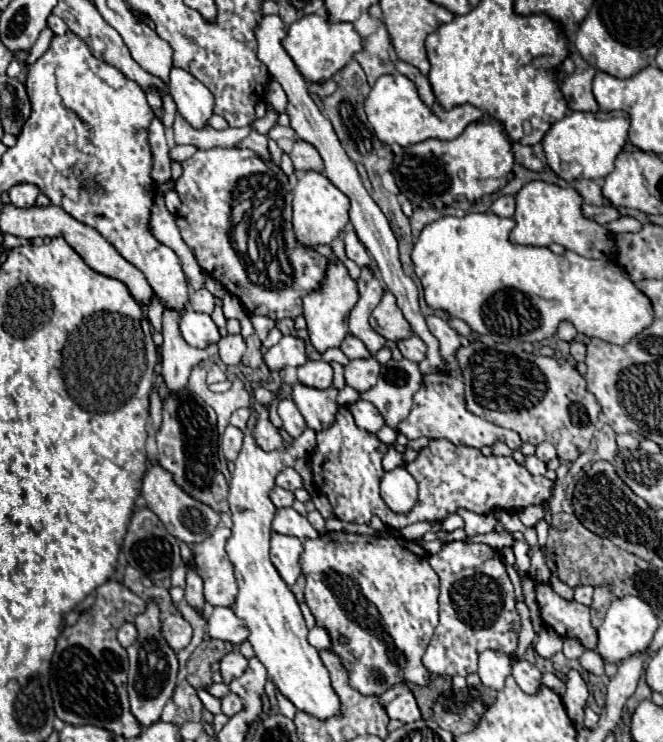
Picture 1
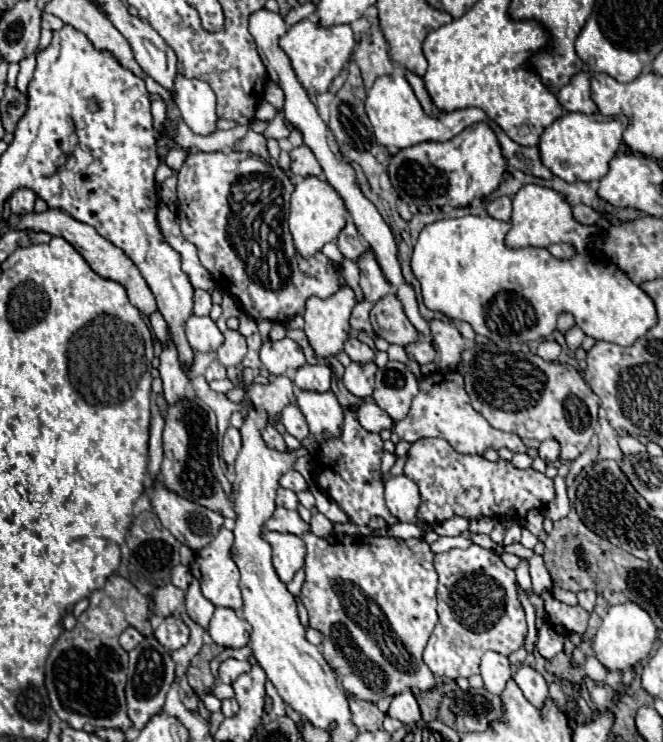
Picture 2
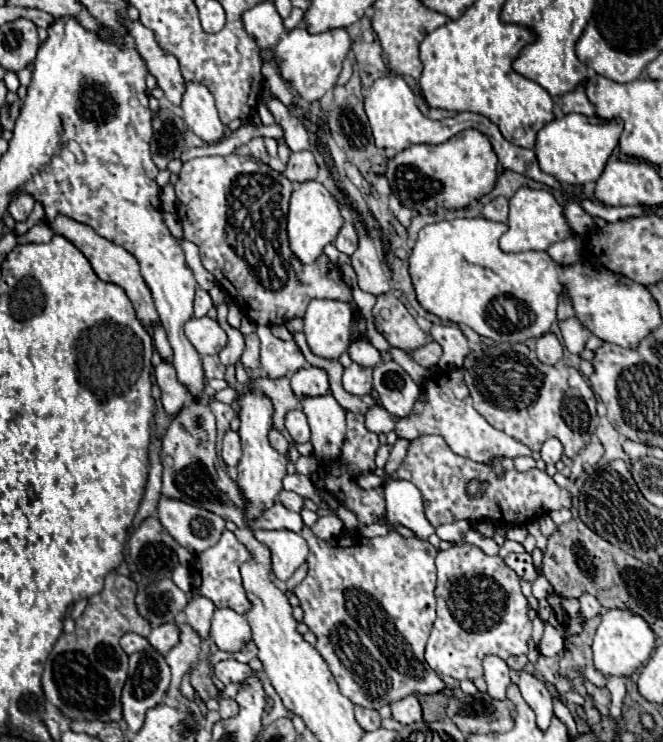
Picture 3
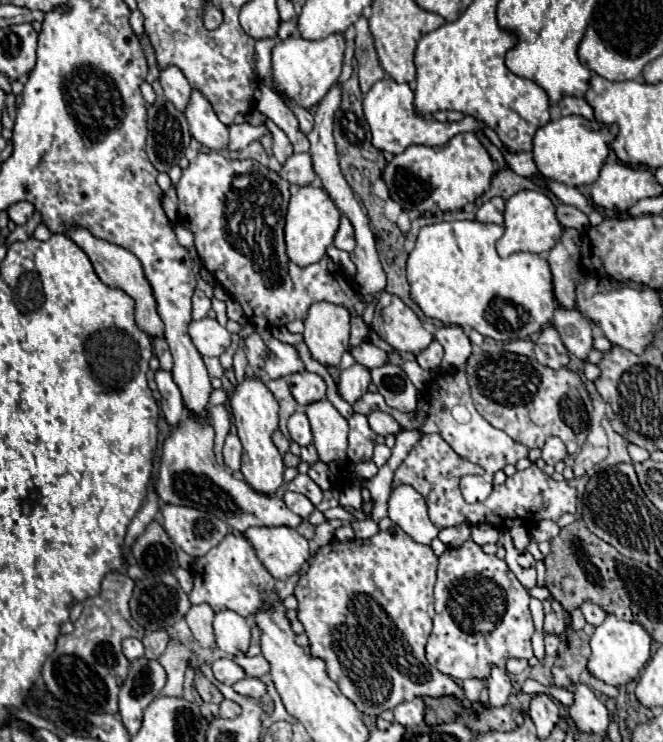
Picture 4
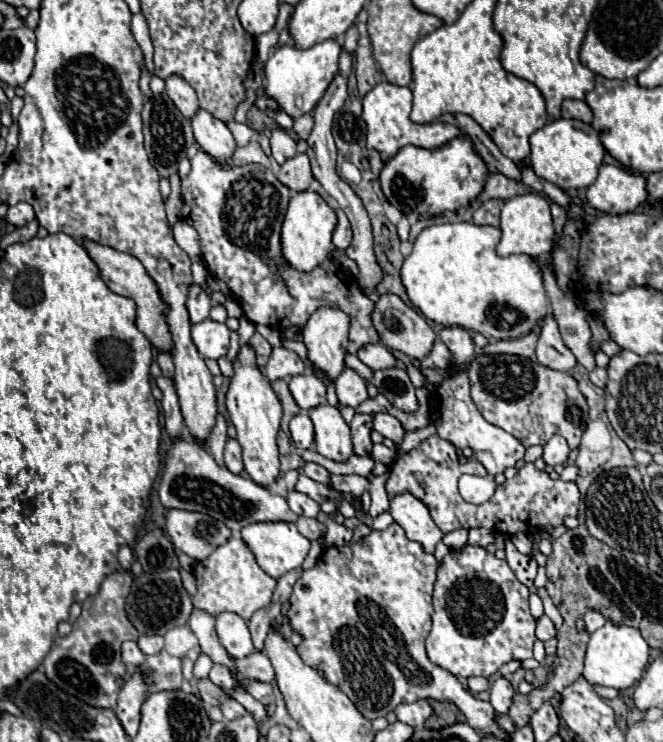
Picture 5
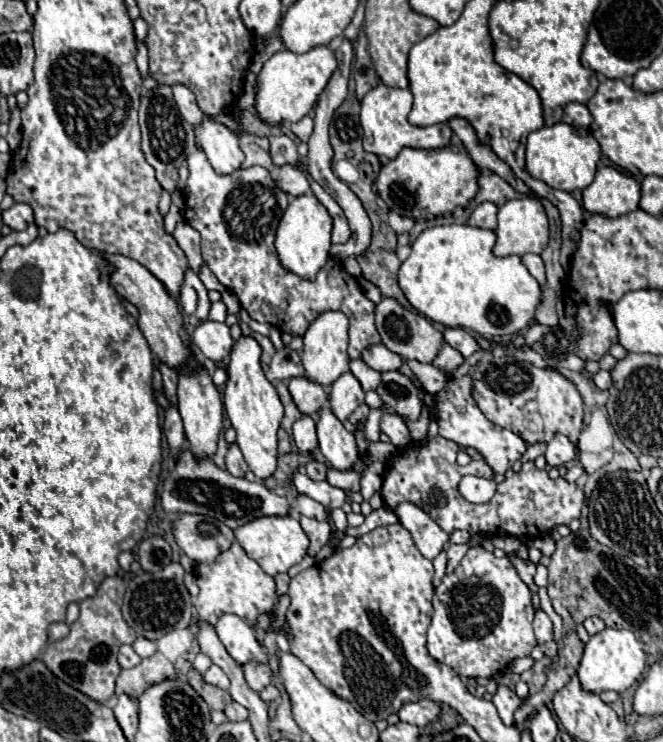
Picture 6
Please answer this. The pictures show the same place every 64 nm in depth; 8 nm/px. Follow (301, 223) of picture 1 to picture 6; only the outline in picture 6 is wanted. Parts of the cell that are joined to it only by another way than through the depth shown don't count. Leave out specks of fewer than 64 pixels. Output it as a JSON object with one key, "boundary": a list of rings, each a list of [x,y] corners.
{"boundary":[[[304,194],[298,198],[292,198],[284,216],[280,218],[278,230],[276,230],[276,252],[278,260],[288,272],[304,278],[304,280],[316,280],[318,270],[326,264],[330,256],[330,232],[332,232],[332,218],[328,216],[326,208],[316,200],[314,194]]]}

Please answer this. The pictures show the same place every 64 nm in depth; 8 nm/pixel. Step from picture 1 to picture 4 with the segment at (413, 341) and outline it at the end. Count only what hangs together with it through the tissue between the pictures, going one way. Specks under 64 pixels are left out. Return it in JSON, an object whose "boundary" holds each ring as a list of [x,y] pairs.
{"boundary":[[[432,342],[430,348],[426,348],[422,354],[416,356],[416,362],[424,368],[424,370],[434,370],[442,364],[442,356],[444,356],[444,348],[440,342]]]}

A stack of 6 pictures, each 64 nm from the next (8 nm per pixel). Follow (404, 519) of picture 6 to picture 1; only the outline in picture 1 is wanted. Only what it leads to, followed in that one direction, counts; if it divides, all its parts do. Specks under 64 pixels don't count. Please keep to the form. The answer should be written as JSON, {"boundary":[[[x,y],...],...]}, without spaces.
{"boundary":[[[394,468],[386,472],[382,476],[380,488],[384,502],[392,512],[408,514],[414,508],[418,496],[418,484],[404,468]]]}

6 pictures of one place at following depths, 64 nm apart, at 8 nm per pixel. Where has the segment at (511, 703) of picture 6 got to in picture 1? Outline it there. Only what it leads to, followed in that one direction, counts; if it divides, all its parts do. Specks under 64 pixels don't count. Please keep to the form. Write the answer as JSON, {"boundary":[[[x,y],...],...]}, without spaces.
{"boundary":[[[484,650],[478,662],[478,676],[482,678],[482,684],[492,690],[504,688],[504,680],[510,676],[510,664],[510,656],[496,650]]]}

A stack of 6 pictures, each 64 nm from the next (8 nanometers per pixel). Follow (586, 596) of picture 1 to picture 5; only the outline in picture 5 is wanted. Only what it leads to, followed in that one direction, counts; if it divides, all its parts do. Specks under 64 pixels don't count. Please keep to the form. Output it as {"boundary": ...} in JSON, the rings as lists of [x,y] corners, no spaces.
{"boundary":[[[588,610],[588,612],[584,614],[584,624],[586,624],[586,630],[588,630],[590,634],[596,632],[598,628],[602,628],[604,622],[606,622],[606,618],[604,618],[600,612],[596,612],[596,610]]]}

